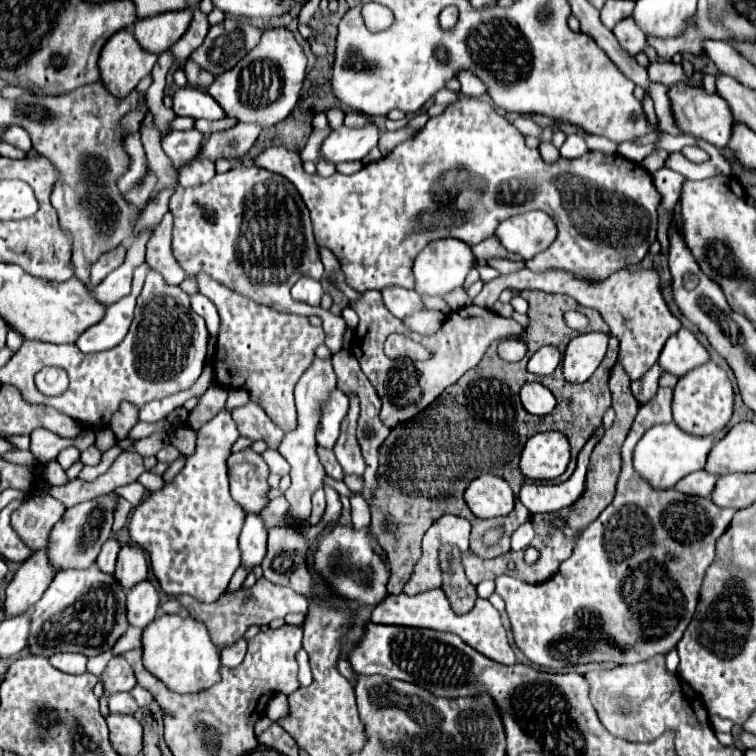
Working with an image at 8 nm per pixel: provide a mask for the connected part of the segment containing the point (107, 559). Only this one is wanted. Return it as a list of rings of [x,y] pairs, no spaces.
[[[111,537],[111,539],[103,545],[103,549],[101,549],[99,557],[97,557],[97,567],[99,567],[103,573],[113,575],[113,573],[115,573],[117,553],[119,553],[119,545],[117,545],[117,541]]]

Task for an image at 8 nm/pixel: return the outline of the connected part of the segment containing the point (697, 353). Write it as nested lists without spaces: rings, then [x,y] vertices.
[[[685,327],[679,329],[677,335],[665,343],[665,347],[659,355],[659,367],[675,377],[683,377],[691,369],[695,369],[707,361],[709,361],[707,349]]]

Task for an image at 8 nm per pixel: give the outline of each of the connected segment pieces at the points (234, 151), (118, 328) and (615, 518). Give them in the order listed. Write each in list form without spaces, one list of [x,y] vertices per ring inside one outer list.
[[[237,123],[231,129],[211,133],[207,135],[201,157],[207,157],[211,161],[217,161],[219,157],[225,157],[225,159],[245,157],[253,147],[253,143],[257,141],[259,133],[261,133],[261,127],[255,123]]]
[[[143,263],[141,267],[137,267],[135,277],[133,277],[133,291],[129,297],[113,303],[107,307],[103,319],[95,325],[91,325],[79,339],[77,339],[77,347],[83,353],[99,353],[99,351],[107,351],[111,347],[115,347],[117,343],[123,341],[123,337],[129,331],[129,325],[133,321],[133,309],[135,309],[135,299],[143,287],[145,275],[147,275],[149,267],[147,263]]]
[[[659,389],[655,399],[639,407],[633,427],[623,443],[621,477],[615,499],[605,511],[579,535],[573,555],[557,573],[539,585],[529,585],[515,577],[497,577],[495,593],[505,601],[515,645],[523,655],[541,667],[561,669],[591,661],[609,661],[617,665],[639,663],[659,653],[675,649],[683,637],[699,599],[699,587],[711,561],[715,559],[715,541],[725,533],[735,509],[721,509],[711,499],[691,497],[669,491],[653,491],[633,469],[631,455],[645,429],[659,423],[671,423],[673,389]]]

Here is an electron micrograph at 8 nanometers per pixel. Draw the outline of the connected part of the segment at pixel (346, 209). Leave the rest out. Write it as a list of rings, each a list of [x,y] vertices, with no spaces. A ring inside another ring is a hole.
[[[465,95],[447,107],[445,113],[431,117],[413,139],[397,145],[393,153],[365,165],[353,175],[309,175],[303,171],[299,153],[281,145],[265,147],[263,153],[255,157],[255,165],[287,177],[297,187],[307,209],[311,211],[317,245],[333,251],[341,263],[343,275],[347,269],[345,283],[361,293],[369,289],[381,291],[389,285],[413,289],[413,261],[433,239],[457,237],[469,245],[475,245],[491,237],[503,219],[531,209],[539,209],[549,217],[555,217],[553,221],[559,229],[559,235],[548,249],[525,262],[525,267],[533,271],[559,269],[573,273],[579,279],[603,281],[607,275],[621,269],[615,267],[615,261],[641,263],[657,239],[657,207],[661,203],[661,195],[657,193],[651,175],[641,165],[617,153],[605,155],[601,151],[587,151],[577,159],[559,157],[549,165],[541,159],[537,149],[529,149],[525,145],[525,137],[503,115],[499,115],[489,101]]]

